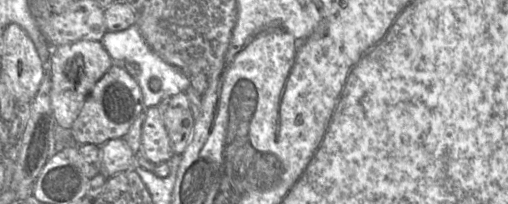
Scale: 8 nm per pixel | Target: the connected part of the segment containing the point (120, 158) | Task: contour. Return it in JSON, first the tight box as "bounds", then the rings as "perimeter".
{"bounds":[99,138,136,179],"perimeter":[[[124,138],[110,139],[99,147],[100,173],[107,179],[136,165],[135,154]]]}

